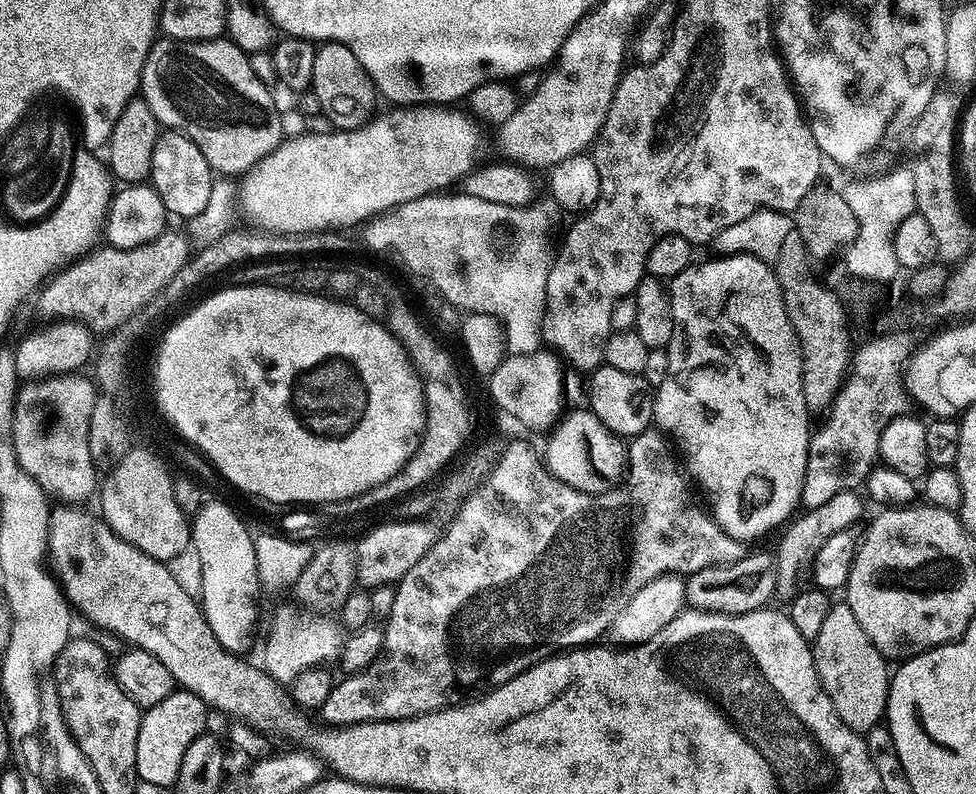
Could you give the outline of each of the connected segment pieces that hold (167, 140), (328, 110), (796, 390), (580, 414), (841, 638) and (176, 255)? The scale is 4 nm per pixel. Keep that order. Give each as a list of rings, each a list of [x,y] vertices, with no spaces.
[[[168,130],[154,146],[150,183],[173,217],[187,218],[194,214],[202,214],[206,202],[210,202],[214,173],[206,158],[202,158],[202,150],[198,150],[198,146],[190,142],[190,138],[186,138],[181,132]]]
[[[324,42],[317,47],[314,54],[314,78],[310,91],[318,94],[323,119],[328,119],[332,123],[329,125],[336,130],[361,128],[373,119],[377,111],[376,83],[372,81],[370,74],[366,74],[362,62],[358,62],[358,58],[354,58],[352,51],[344,44]]]
[[[720,256],[715,259],[708,260],[705,264],[692,263],[667,285],[668,297],[672,299],[674,334],[671,344],[667,347],[666,378],[662,378],[662,382],[654,392],[656,401],[654,402],[652,419],[655,427],[657,429],[660,427],[676,443],[677,449],[675,448],[675,451],[677,453],[680,451],[684,455],[682,464],[687,475],[693,481],[696,479],[704,487],[704,492],[708,495],[709,502],[712,503],[710,515],[716,521],[716,525],[726,534],[733,536],[735,540],[749,542],[748,540],[760,540],[767,532],[774,531],[776,527],[779,529],[781,526],[787,525],[793,519],[797,509],[801,507],[800,495],[806,474],[808,441],[810,439],[810,427],[808,428],[810,413],[804,397],[804,359],[800,353],[800,340],[786,314],[784,295],[775,271],[753,256]]]
[[[581,406],[577,412],[570,412],[551,429],[547,437],[548,449],[543,449],[542,459],[559,480],[574,490],[589,494],[609,492],[626,475],[628,449],[625,441],[604,426],[587,407]]]
[[[847,602],[833,603],[818,638],[810,643],[820,685],[826,690],[830,702],[834,702],[838,718],[842,718],[850,730],[861,734],[867,734],[871,728],[877,727],[888,710],[890,664],[878,646],[870,642],[870,634],[862,630],[858,618],[854,618],[854,610],[850,610]]]
[[[166,230],[154,242],[146,242],[133,248],[113,248],[100,246],[73,260],[67,268],[60,269],[35,293],[36,308],[45,316],[48,322],[75,322],[84,325],[93,333],[111,333],[125,324],[136,312],[141,312],[149,302],[157,299],[163,293],[165,286],[182,270],[182,266],[190,258],[190,242],[183,231]]]

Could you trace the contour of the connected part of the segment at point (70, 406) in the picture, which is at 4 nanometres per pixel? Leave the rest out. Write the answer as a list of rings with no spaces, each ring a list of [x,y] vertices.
[[[84,374],[49,376],[25,383],[16,393],[14,450],[22,470],[42,486],[49,497],[68,506],[93,499],[98,488],[98,469],[90,458],[90,414],[94,410],[97,385]]]

